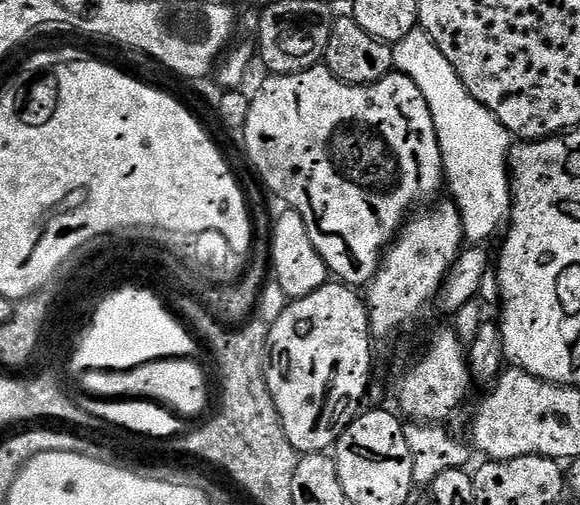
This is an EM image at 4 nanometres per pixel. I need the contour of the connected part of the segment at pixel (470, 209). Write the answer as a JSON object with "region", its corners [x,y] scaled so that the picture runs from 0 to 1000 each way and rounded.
{"region":[[[717,59],[698,67],[678,89],[681,105],[679,141],[693,143],[697,150],[712,154],[733,194],[740,202],[740,218],[747,226],[747,250],[753,257],[753,273],[764,307],[764,339],[767,343],[767,364],[778,372],[776,394],[783,402],[802,408],[802,444],[807,453],[828,451],[833,459],[853,459],[869,450],[881,418],[881,350],[878,347],[878,311],[884,291],[884,271],[871,250],[850,228],[822,194],[809,186],[809,178],[795,162],[788,139],[753,99],[747,75],[728,59]]]}

